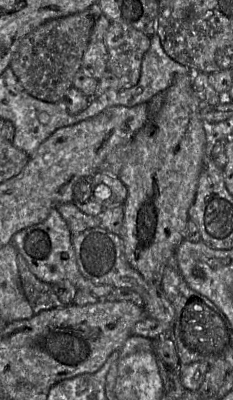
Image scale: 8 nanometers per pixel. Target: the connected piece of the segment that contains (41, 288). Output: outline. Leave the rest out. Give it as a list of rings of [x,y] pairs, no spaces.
[[[18,252],[18,270],[24,294],[35,314],[65,306],[56,295],[53,286],[39,280],[29,269],[24,257]]]

